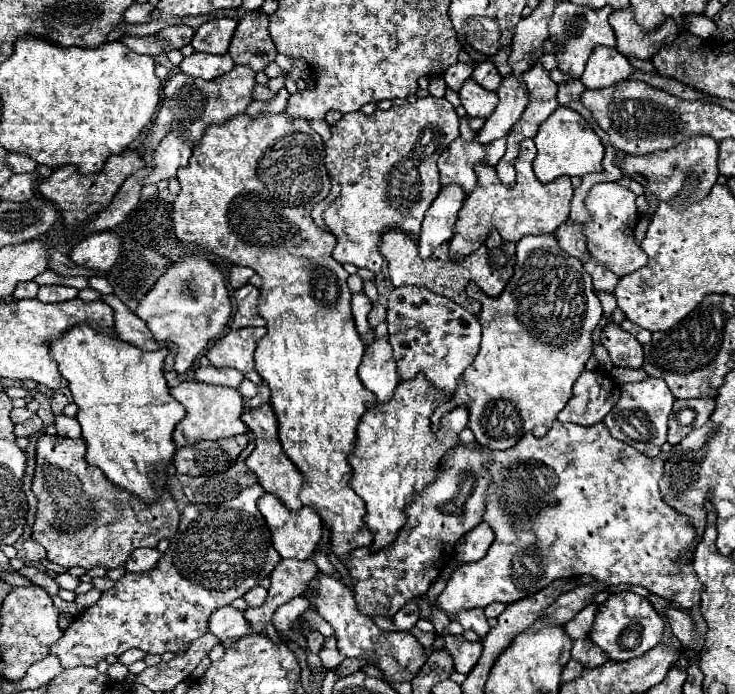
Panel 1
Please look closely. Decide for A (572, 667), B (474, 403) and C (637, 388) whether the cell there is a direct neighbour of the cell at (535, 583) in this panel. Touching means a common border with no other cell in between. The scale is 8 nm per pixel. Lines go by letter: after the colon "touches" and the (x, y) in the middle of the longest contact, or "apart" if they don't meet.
A: apart
B: touches (524, 435)
C: touches (627, 443)

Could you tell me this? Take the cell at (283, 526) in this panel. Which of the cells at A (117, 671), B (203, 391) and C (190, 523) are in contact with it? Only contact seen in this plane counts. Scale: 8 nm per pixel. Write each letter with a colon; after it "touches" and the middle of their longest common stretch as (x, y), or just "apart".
A: apart
B: apart
C: touches (267, 526)

